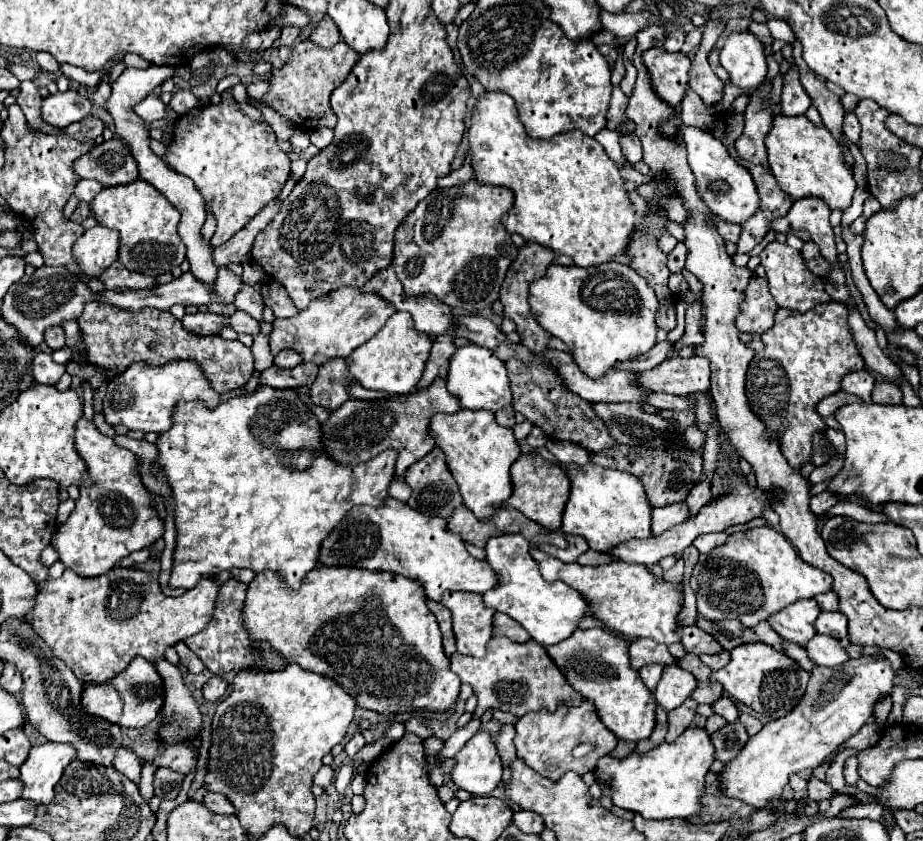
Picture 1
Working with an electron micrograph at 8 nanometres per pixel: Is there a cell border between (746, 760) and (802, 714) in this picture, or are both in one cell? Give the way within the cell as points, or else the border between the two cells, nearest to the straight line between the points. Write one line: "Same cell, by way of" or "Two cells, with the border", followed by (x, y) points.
Same cell, by way of (775, 745)

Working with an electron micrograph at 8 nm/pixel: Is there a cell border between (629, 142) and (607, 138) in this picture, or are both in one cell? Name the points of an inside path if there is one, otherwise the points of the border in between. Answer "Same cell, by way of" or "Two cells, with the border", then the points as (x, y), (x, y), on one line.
Two cells, with the border (623, 135), (620, 138), (620, 146), (622, 152), (624, 153), (624, 156), (626, 156), (627, 161), (632, 166)

